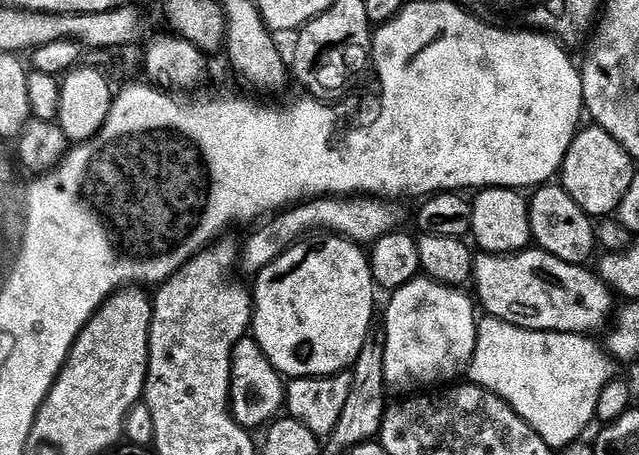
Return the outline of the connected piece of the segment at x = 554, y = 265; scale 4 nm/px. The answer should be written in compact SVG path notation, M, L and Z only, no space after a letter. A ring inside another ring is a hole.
M525 248L514 254L481 253L474 262L475 297L480 297L479 305L485 306L487 313L493 318L500 318L515 326L527 330L549 330L559 334L595 335L595 330L603 331L613 317L613 291L600 279L599 273L588 271L587 265L575 266L550 255L539 248Z

